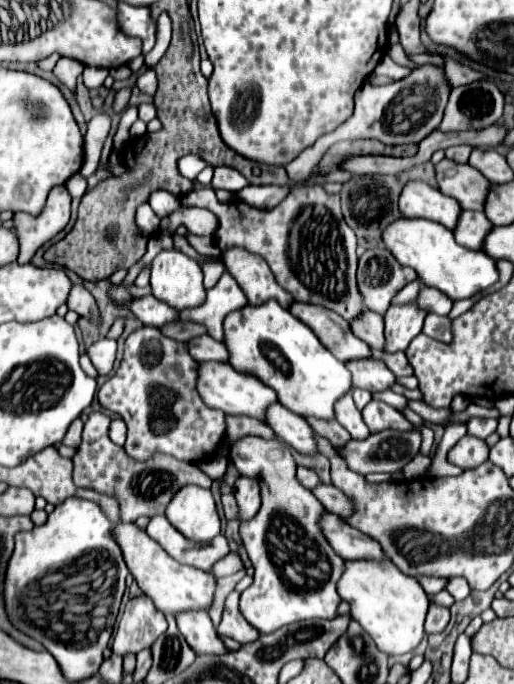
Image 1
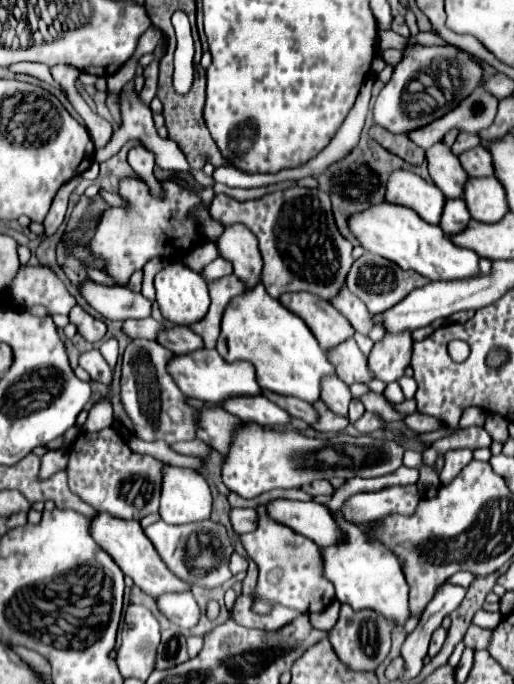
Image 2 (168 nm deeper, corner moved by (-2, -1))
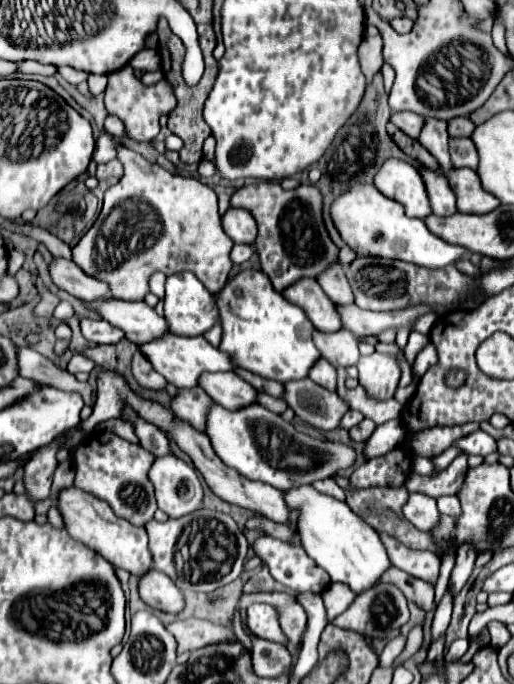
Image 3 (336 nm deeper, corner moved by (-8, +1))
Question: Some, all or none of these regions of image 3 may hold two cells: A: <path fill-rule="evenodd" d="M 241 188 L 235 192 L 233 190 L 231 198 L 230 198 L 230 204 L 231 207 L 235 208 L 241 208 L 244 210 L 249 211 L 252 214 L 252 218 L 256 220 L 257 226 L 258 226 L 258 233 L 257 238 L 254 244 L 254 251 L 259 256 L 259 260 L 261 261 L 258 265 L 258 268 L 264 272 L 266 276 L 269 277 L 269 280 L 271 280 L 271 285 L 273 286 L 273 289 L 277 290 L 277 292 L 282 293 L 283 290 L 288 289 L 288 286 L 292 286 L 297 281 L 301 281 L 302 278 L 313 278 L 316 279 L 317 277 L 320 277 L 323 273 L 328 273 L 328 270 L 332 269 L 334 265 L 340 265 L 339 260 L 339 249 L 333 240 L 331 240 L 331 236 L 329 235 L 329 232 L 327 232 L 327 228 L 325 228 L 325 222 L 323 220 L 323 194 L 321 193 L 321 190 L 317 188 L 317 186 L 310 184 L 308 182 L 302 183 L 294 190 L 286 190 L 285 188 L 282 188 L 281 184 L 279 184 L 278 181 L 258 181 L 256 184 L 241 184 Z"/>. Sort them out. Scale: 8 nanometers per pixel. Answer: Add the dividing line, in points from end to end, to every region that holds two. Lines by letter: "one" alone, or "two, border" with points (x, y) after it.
A: one

